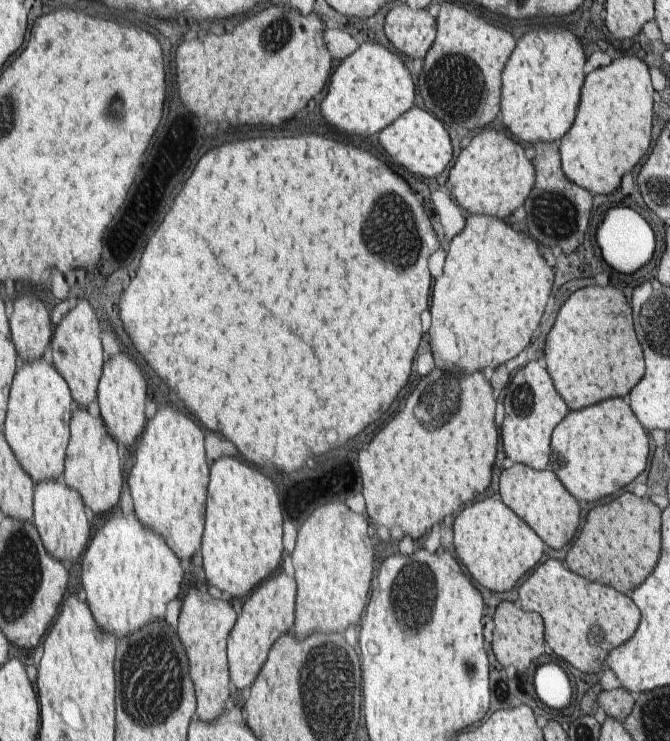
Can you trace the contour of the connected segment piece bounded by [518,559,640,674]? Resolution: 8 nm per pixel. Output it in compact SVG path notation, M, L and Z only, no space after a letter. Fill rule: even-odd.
M557 559L538 566L518 588L518 598L525 611L537 612L545 618L546 644L552 652L586 674L598 674L606 669L609 654L632 638L640 624L640 612L628 596L614 587L582 578L564 568Z

